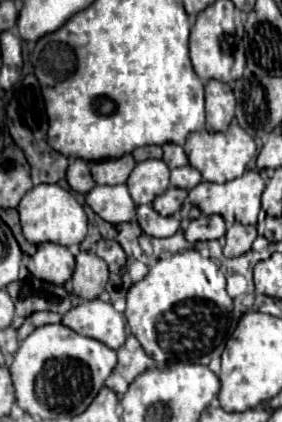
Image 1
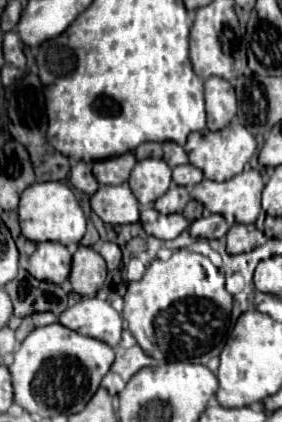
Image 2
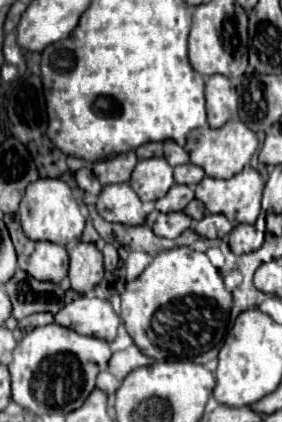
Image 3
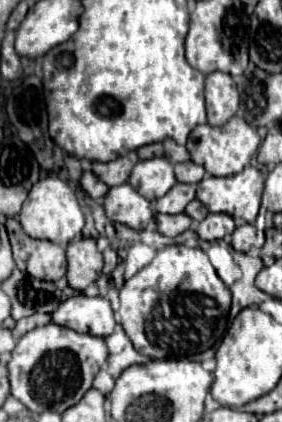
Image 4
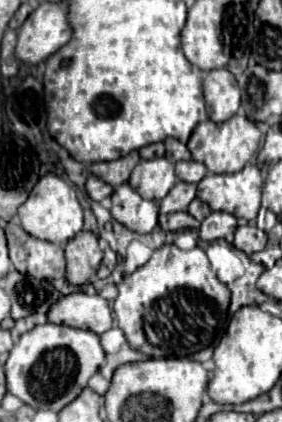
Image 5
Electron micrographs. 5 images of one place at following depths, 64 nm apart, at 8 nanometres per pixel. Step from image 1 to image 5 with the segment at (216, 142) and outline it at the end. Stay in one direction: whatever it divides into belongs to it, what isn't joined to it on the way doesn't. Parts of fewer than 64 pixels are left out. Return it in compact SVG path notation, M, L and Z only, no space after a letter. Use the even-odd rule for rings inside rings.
M232 116L224 124L216 124L212 120L206 120L194 128L194 132L188 140L188 150L196 162L206 164L208 172L232 174L232 172L242 170L244 164L254 156L254 152L258 150L260 138L262 138L260 130L246 116Z

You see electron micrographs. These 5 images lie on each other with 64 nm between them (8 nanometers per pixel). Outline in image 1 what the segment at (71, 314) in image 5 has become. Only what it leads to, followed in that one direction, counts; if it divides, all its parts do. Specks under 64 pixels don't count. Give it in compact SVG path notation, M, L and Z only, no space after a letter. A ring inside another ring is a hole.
M86 300L64 314L62 324L74 332L100 340L112 350L118 350L126 342L126 322L120 312L112 308L110 302Z

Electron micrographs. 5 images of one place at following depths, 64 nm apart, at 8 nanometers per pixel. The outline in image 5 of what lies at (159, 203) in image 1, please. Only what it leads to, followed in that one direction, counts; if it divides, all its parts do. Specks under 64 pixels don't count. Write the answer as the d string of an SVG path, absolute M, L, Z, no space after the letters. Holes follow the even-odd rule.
M178 182L158 204L162 214L172 214L172 212L182 212L188 208L188 204L196 198L196 184L188 182Z

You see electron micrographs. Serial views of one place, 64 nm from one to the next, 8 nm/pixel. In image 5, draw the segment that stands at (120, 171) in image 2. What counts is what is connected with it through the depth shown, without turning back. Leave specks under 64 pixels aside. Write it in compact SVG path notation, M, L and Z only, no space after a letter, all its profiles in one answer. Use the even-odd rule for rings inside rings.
M130 152L128 156L124 158L118 158L118 160L112 160L112 162L94 162L90 166L90 172L98 178L102 178L104 182L108 182L110 186L120 186L120 184L126 184L128 182L128 176L132 172L132 168L140 162L140 156L138 152Z

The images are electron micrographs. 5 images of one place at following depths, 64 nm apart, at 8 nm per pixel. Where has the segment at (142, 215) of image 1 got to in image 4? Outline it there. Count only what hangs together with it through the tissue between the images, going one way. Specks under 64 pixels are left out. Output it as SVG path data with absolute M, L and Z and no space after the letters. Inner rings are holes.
M156 214L156 230L170 238L188 230L190 224L192 224L192 218L186 214Z

